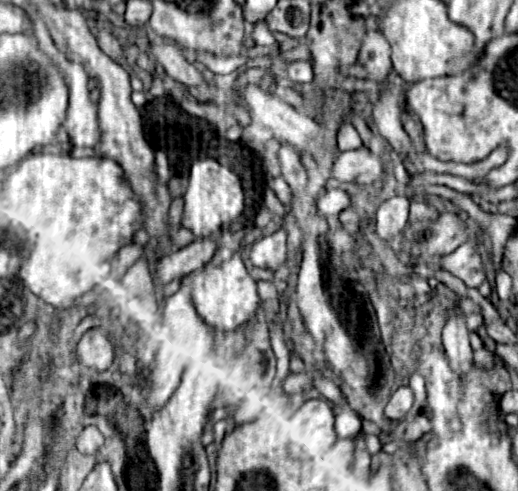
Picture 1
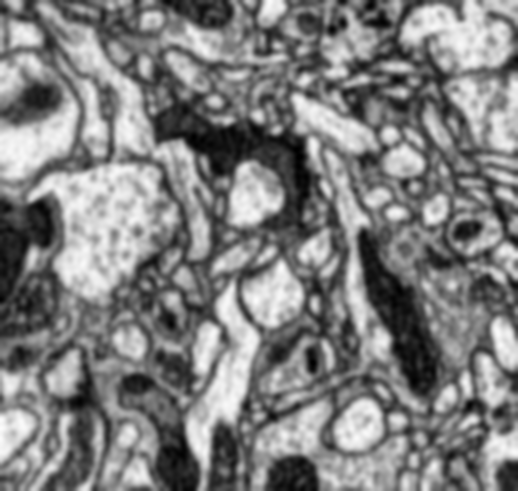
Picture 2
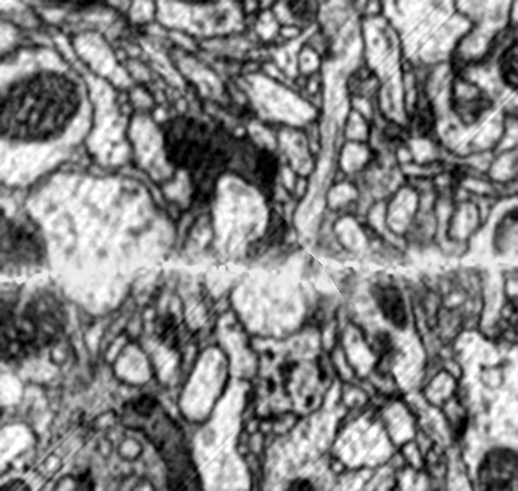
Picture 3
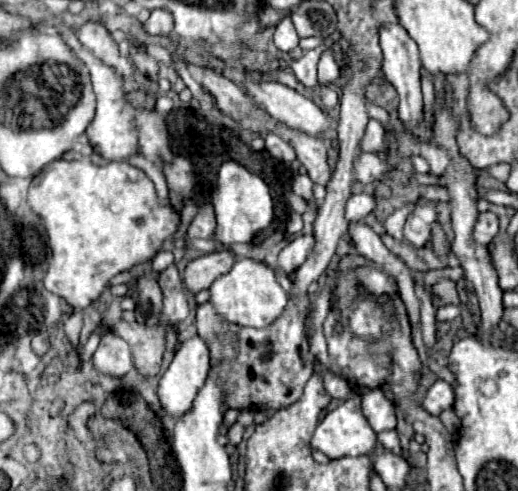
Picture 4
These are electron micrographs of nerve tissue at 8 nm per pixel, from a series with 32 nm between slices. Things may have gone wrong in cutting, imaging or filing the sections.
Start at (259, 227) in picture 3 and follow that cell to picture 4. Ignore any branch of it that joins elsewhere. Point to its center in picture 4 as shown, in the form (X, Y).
(242, 201)

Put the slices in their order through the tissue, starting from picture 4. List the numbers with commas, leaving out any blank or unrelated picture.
4, 3, 1, 2

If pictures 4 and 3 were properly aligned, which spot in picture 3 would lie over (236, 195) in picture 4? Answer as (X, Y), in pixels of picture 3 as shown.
(233, 206)

